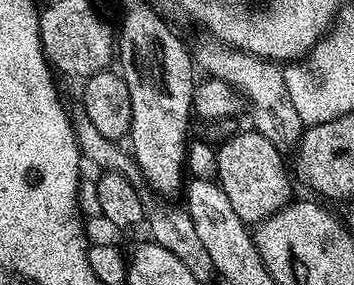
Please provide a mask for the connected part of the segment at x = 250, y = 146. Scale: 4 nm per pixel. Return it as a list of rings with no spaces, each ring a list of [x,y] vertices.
[[[246,128],[217,146],[217,185],[227,192],[231,208],[247,224],[256,224],[289,205],[294,197],[291,174],[285,171],[282,151],[259,131]]]

